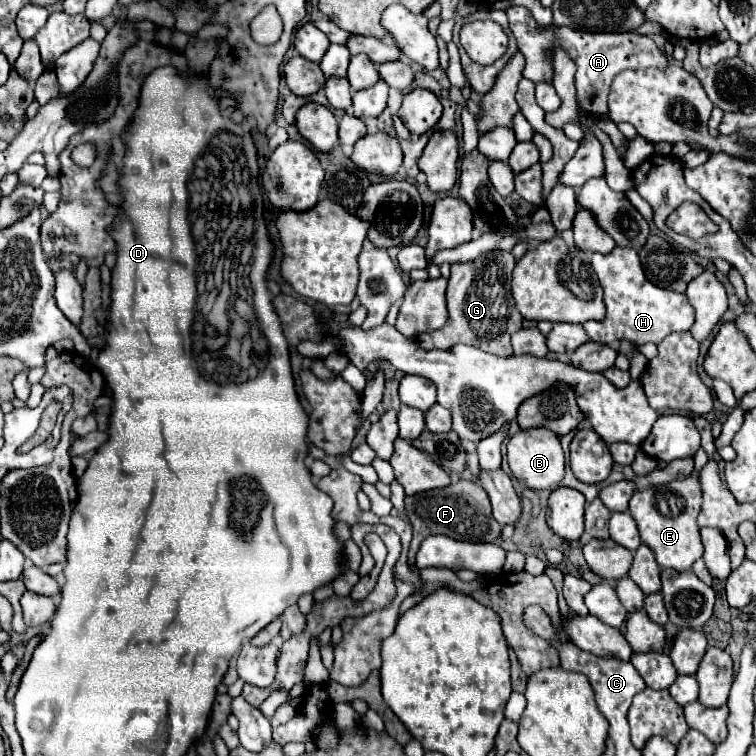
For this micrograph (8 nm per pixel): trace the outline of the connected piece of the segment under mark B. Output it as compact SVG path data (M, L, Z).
M541 427L517 431L507 443L507 461L509 461L509 467L515 475L515 479L521 485L535 489L535 491L559 487L563 473L565 473L565 457L563 457L559 437L553 431L541 429Z

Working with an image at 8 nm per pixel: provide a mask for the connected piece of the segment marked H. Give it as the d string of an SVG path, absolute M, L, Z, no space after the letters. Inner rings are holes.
M615 247L611 253L591 255L591 267L597 273L597 279L605 291L607 317L605 321L587 321L583 329L589 339L597 343L613 343L613 341L629 341L633 345L659 343L669 333L689 331L695 319L695 309L689 305L683 293L667 291L653 285L641 267L641 259L633 247Z

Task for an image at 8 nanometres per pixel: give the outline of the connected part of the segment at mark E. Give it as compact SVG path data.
M697 471L683 481L639 489L629 501L629 513L637 521L641 541L655 553L661 567L673 567L677 571L689 571L691 565L703 557L703 543L697 525L699 509L701 487L697 481Z

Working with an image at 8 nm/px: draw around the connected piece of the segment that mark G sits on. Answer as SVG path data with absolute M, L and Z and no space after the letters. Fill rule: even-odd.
M493 251L477 257L467 263L453 263L451 277L447 287L447 309L449 321L445 327L433 333L421 333L417 339L423 349L451 349L457 343L479 347L493 355L513 355L511 335L521 329L523 317L515 307L515 299L511 295L511 279L513 279L515 257L511 253Z

